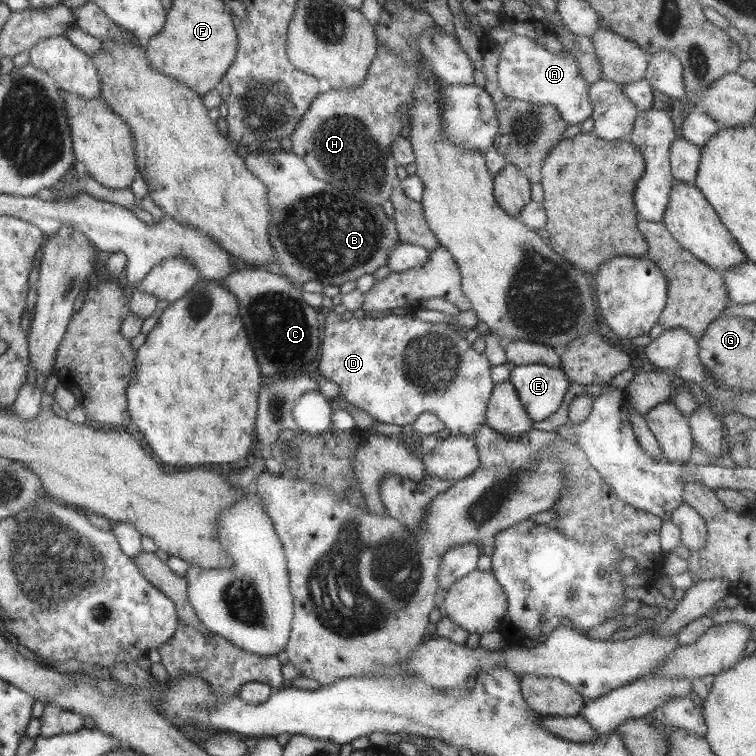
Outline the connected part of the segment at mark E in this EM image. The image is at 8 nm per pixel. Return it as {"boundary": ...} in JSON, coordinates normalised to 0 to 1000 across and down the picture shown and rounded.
{"boundary":[[[716,480],[684,483],[675,491],[672,504],[698,553],[713,560],[739,540],[754,508],[742,487]]]}

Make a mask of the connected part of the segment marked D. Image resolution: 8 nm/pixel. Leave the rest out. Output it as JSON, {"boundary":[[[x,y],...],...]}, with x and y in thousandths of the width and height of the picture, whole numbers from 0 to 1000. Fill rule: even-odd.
{"boundary":[[[447,411],[425,415],[422,468],[417,484],[427,500],[448,512],[448,524],[459,534],[483,544],[499,560],[525,563],[546,562],[557,545],[570,545],[586,558],[597,575],[627,581],[628,569],[642,561],[644,530],[651,517],[649,484],[640,466],[631,466],[610,446],[606,435],[593,426],[560,426],[542,417],[484,417],[452,423]]]}

